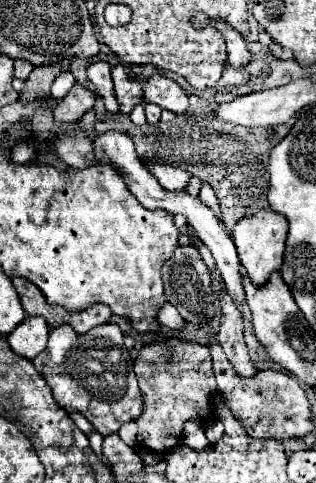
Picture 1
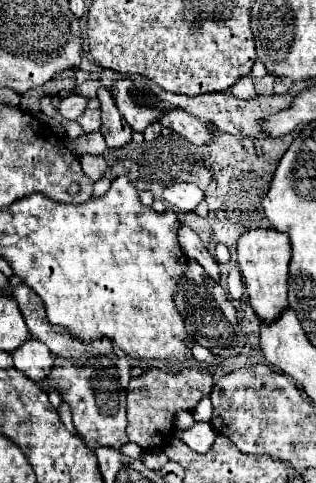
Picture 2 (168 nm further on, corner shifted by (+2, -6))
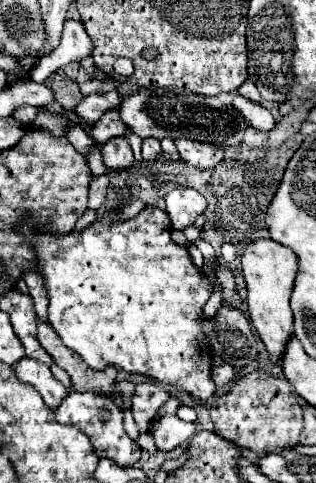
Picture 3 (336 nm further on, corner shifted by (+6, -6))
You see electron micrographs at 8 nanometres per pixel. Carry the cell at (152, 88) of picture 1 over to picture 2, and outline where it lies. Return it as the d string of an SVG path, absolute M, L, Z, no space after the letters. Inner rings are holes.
M177 108L177 110L167 110L161 118L161 124L171 128L173 132L177 132L179 136L183 136L185 140L189 140L195 146L203 146L203 144L211 144L215 138L215 132L211 128L207 128L203 122L199 122L193 114Z

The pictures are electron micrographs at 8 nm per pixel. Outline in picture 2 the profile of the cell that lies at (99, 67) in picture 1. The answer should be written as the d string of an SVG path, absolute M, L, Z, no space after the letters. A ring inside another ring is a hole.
M101 88L97 98L101 102L101 112L103 112L101 134L105 136L107 148L123 148L125 144L131 142L133 130L129 130L129 124L125 122L125 118L121 118L121 114L113 102L113 96L107 88Z

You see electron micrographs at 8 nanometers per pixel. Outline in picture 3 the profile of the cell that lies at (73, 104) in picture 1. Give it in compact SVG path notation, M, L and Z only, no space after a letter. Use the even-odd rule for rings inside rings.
M107 110L91 128L89 128L89 136L95 140L95 142L107 142L109 138L113 136L123 136L127 134L125 130L125 124L121 122L117 110Z

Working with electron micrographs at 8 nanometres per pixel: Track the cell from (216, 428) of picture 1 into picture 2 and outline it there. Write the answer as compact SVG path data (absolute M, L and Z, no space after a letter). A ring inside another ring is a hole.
M195 422L187 430L175 430L175 438L185 442L195 452L207 452L213 446L215 430L209 422Z

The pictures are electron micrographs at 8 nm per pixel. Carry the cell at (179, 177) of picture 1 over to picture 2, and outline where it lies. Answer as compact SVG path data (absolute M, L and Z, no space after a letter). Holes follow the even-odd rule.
M173 184L173 186L165 188L165 192L163 192L163 200L169 202L171 206L175 206L183 214L195 212L195 208L199 206L199 202L203 198L205 198L205 194L195 184Z

